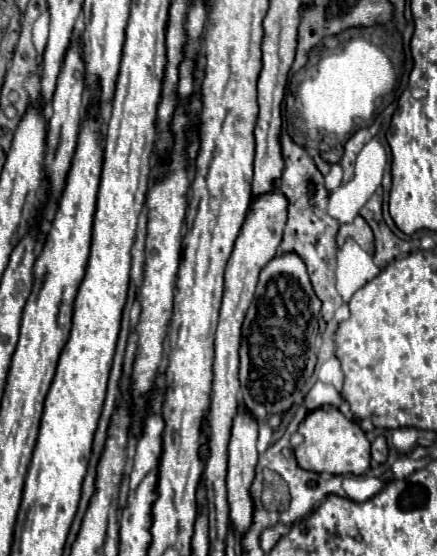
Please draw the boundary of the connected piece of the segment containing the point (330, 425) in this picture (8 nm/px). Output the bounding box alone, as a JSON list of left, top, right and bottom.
[295,405,371,475]

